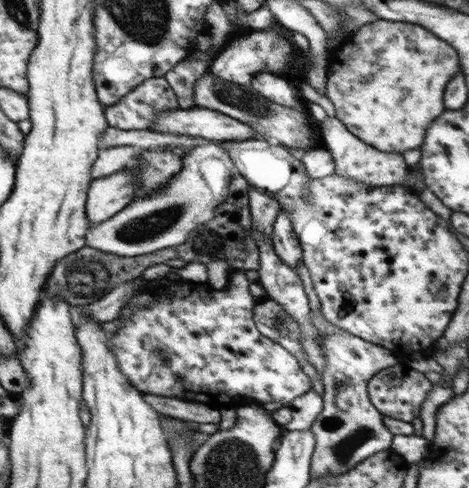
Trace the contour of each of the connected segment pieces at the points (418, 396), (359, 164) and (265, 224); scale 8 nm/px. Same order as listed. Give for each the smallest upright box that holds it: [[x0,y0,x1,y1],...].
[[367,362,432,423],[320,116,410,187],[249,187,279,237]]

